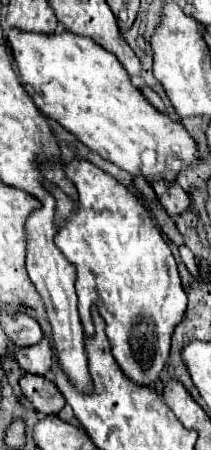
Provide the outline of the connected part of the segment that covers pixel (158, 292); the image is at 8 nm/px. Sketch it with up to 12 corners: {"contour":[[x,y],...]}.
{"contour":[[64,173],[54,243],[76,267],[84,333],[154,385],[184,319],[174,255],[128,187]]}

